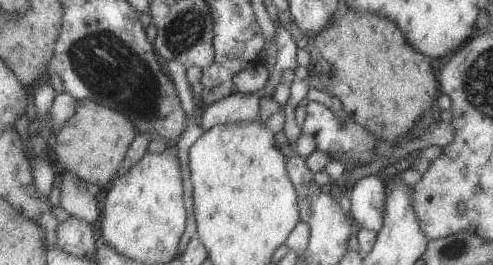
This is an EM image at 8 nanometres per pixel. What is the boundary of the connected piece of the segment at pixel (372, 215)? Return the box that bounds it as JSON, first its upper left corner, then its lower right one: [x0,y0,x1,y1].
[351,176,385,233]

